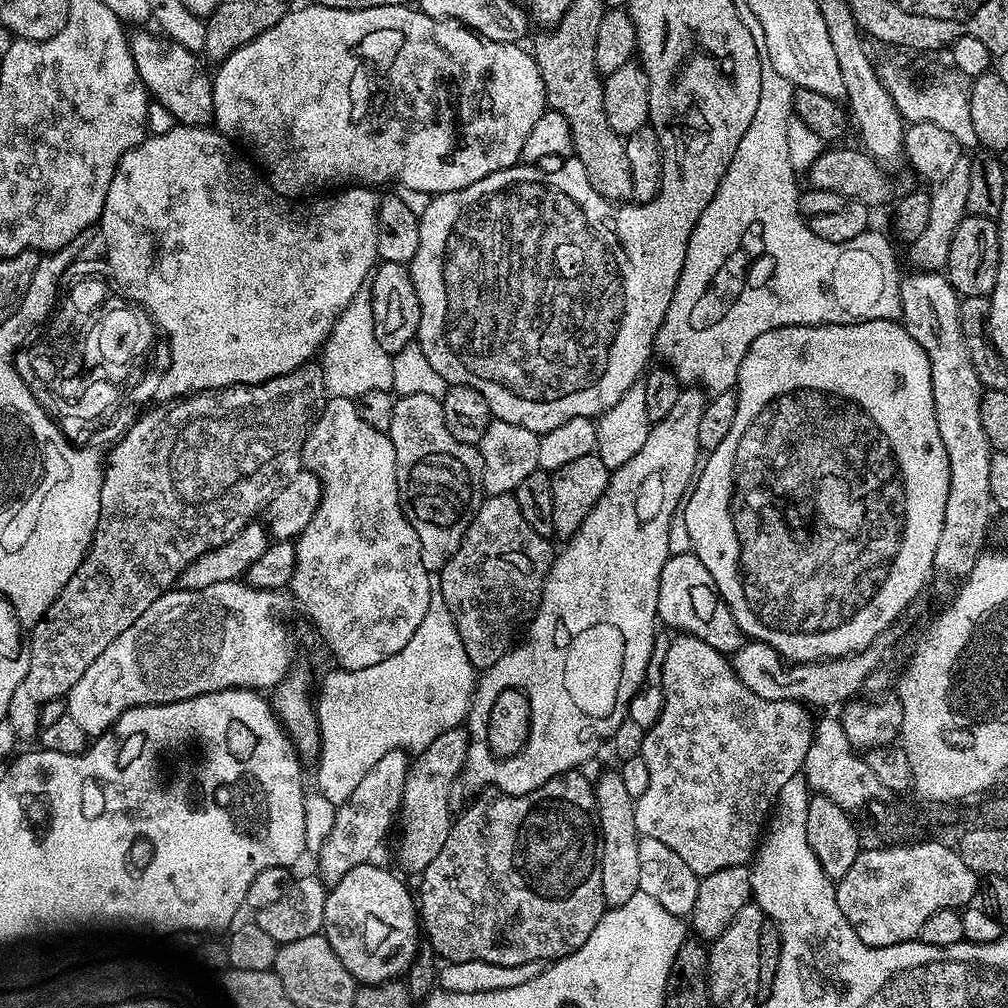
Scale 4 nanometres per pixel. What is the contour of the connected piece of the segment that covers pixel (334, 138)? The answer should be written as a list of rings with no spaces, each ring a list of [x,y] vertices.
[[[312,2],[305,8],[299,6],[293,7],[284,15],[282,22],[278,22],[274,26],[263,29],[256,35],[253,41],[246,42],[240,49],[234,50],[232,54],[224,61],[218,64],[212,76],[212,93],[214,94],[215,110],[213,112],[214,127],[216,131],[223,132],[225,136],[233,141],[239,142],[245,149],[249,148],[254,155],[260,159],[259,167],[262,169],[263,175],[266,177],[272,189],[279,196],[289,198],[307,197],[307,192],[312,192],[315,188],[324,188],[327,184],[340,184],[339,186],[377,186],[376,184],[384,184],[389,180],[392,186],[402,185],[410,186],[415,190],[424,191],[429,194],[439,194],[441,192],[453,192],[454,190],[462,190],[466,186],[470,186],[474,182],[478,182],[482,178],[486,178],[491,172],[498,170],[506,170],[507,168],[516,167],[522,154],[522,145],[526,143],[526,138],[530,134],[530,129],[534,127],[534,122],[538,122],[538,118],[546,110],[546,97],[544,94],[544,83],[542,82],[542,74],[536,65],[536,57],[531,51],[528,52],[519,43],[503,44],[497,40],[487,40],[481,36],[479,32],[474,32],[467,28],[464,24],[459,24],[456,20],[439,20],[438,18],[430,18],[424,12],[415,6],[400,4],[394,2],[390,6],[374,6],[373,8],[331,8],[330,6],[322,6],[319,2]]]

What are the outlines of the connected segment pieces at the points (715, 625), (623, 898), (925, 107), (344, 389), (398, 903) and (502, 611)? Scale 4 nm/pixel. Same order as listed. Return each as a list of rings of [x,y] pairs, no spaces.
[[[692,552],[669,555],[666,566],[662,566],[656,614],[663,627],[665,624],[668,628],[680,628],[676,630],[697,636],[711,648],[718,648],[725,654],[739,648],[742,643],[740,628],[734,623],[728,607],[721,602],[714,578],[710,578],[710,570],[706,570],[706,566],[702,566],[702,562]]]
[[[619,771],[604,772],[595,777],[596,809],[600,819],[600,845],[602,846],[602,892],[608,908],[622,906],[634,894],[640,891],[642,878],[642,862],[638,859],[640,831],[636,829],[634,797],[626,791]]]
[[[898,62],[880,64],[880,80],[887,92],[894,98],[894,104],[907,123],[933,121],[936,126],[953,134],[962,148],[977,145],[977,135],[971,121],[967,91],[946,80],[926,80],[916,78],[915,74]]]
[[[368,275],[356,292],[348,307],[336,319],[332,333],[324,341],[322,367],[324,369],[324,390],[329,397],[341,396],[356,400],[370,391],[389,391],[392,388],[392,356],[374,338],[374,314],[377,305],[373,302],[373,278]]]
[[[376,862],[354,866],[346,878],[329,887],[322,932],[361,985],[382,984],[385,980],[403,977],[415,963],[416,954],[422,947],[422,920],[413,893],[411,896],[407,886],[394,873],[379,868]]]
[[[506,492],[498,494],[497,496],[485,495],[483,502],[480,503],[480,509],[474,518],[474,522],[466,530],[466,534],[462,538],[458,550],[454,550],[454,558],[450,558],[450,562],[446,562],[446,566],[440,569],[438,573],[438,595],[444,599],[446,606],[450,610],[450,614],[454,618],[454,626],[462,638],[462,646],[466,646],[466,658],[470,658],[473,668],[483,670],[490,666],[494,666],[494,662],[498,662],[498,658],[505,656],[517,643],[522,629],[531,624],[532,617],[535,616],[538,606],[540,605],[540,599],[544,593],[544,583],[552,569],[552,562],[554,559],[552,542],[553,541],[549,539],[549,537],[538,534],[538,530],[534,530],[534,526],[530,526],[530,522],[526,522],[526,518],[522,518],[522,510],[518,510],[518,502],[516,501],[515,495]]]

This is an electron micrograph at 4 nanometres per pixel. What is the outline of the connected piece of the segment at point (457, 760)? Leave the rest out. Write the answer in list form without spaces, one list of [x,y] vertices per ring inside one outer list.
[[[467,727],[451,728],[446,734],[438,734],[438,738],[415,753],[411,761],[398,813],[398,832],[400,828],[400,860],[416,874],[423,873],[424,868],[434,862],[452,829],[452,787],[461,779],[469,739]]]

